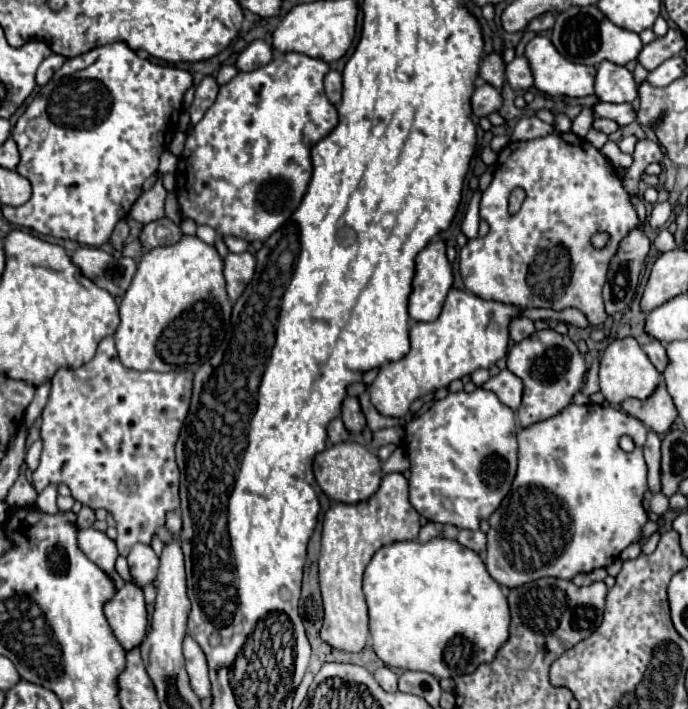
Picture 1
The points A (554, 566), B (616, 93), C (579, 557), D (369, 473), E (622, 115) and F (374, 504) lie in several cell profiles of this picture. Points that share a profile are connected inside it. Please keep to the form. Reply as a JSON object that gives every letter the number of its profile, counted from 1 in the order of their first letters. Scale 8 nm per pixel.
{"A":1,"B":2,"C":1,"D":3,"E":4,"F":5}

